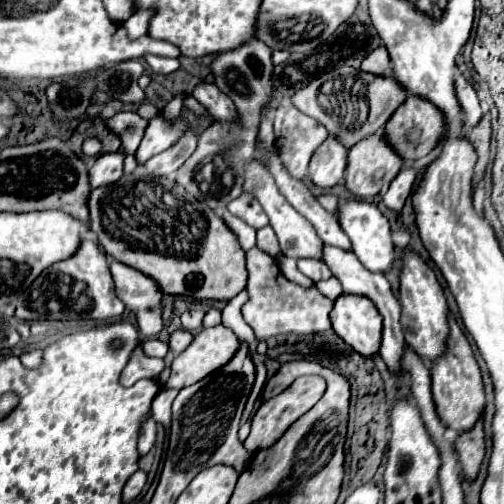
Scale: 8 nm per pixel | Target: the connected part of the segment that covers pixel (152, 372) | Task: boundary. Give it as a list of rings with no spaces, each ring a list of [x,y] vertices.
[[[140,349],[134,351],[134,357],[130,357],[128,365],[124,367],[122,371],[122,385],[130,387],[134,385],[138,379],[154,379],[160,371],[164,369],[164,361],[158,361],[158,359],[150,359],[150,357],[144,357],[144,353]]]

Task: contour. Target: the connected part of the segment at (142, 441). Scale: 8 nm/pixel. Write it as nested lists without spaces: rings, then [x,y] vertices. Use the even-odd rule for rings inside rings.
[[[150,415],[142,421],[138,435],[140,435],[138,437],[138,451],[140,451],[140,455],[146,455],[150,451],[150,447],[154,445],[154,441],[156,441],[156,423]]]

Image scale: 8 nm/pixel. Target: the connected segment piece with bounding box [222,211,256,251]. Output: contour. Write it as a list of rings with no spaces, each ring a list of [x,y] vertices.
[[[224,211],[222,219],[228,225],[228,229],[236,235],[236,239],[238,239],[238,243],[240,243],[240,247],[244,251],[248,251],[248,249],[252,249],[256,245],[256,231],[250,229],[242,219],[234,217],[230,211]]]

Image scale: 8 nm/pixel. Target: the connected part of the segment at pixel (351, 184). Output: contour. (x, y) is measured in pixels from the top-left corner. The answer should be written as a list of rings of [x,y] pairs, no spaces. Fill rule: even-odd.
[[[378,131],[350,149],[346,187],[358,197],[378,195],[382,187],[398,175],[402,163],[402,157],[382,141],[382,131]]]

